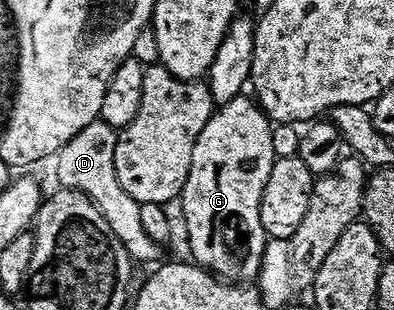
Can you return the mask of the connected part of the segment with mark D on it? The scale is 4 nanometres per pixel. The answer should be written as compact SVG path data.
M95 121L84 125L80 133L61 148L58 152L54 166L61 186L65 190L82 191L93 200L100 209L101 215L108 221L109 228L116 237L120 238L121 244L128 249L131 260L159 262L164 255L164 249L144 232L144 225L140 220L141 204L130 197L120 183L115 173L115 141L117 130L103 121Z

